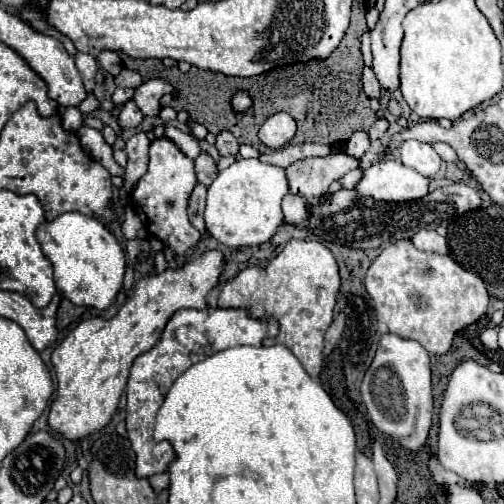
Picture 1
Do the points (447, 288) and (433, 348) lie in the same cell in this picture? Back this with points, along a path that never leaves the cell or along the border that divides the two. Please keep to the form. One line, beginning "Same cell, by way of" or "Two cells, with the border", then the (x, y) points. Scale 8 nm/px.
Same cell, by way of (436, 318)

